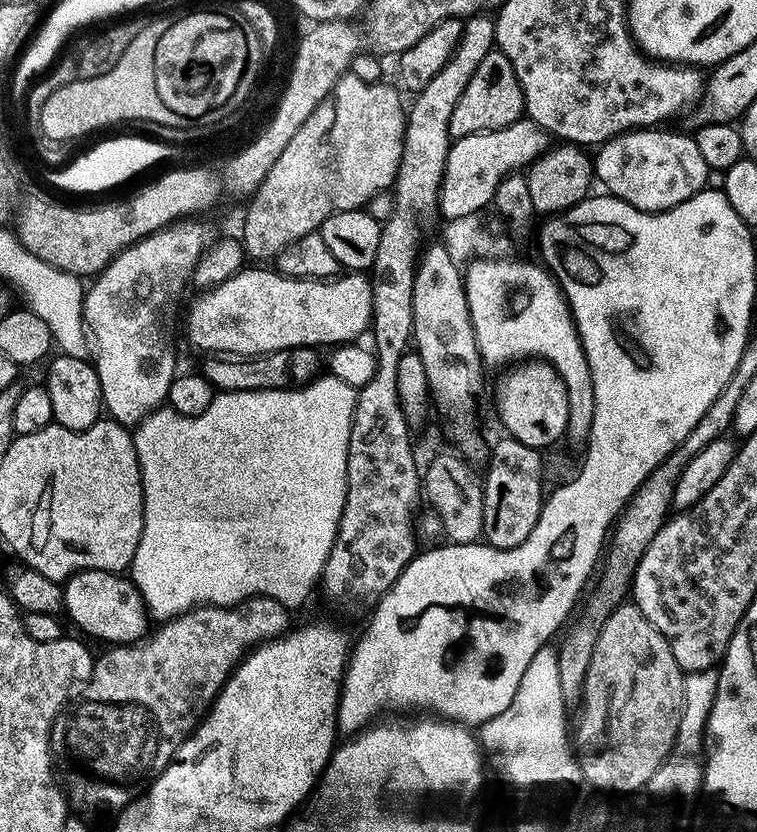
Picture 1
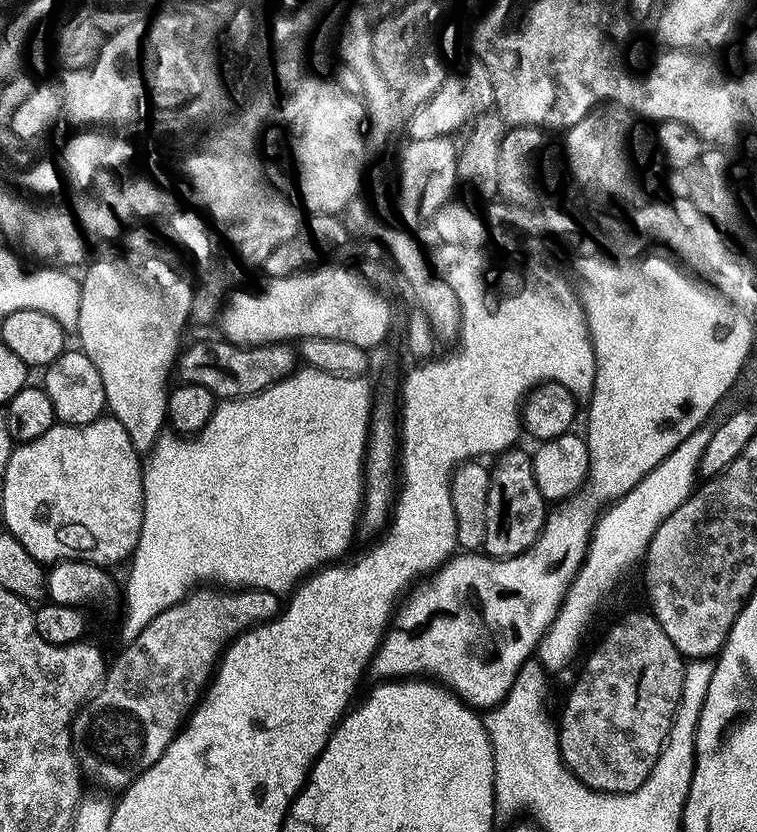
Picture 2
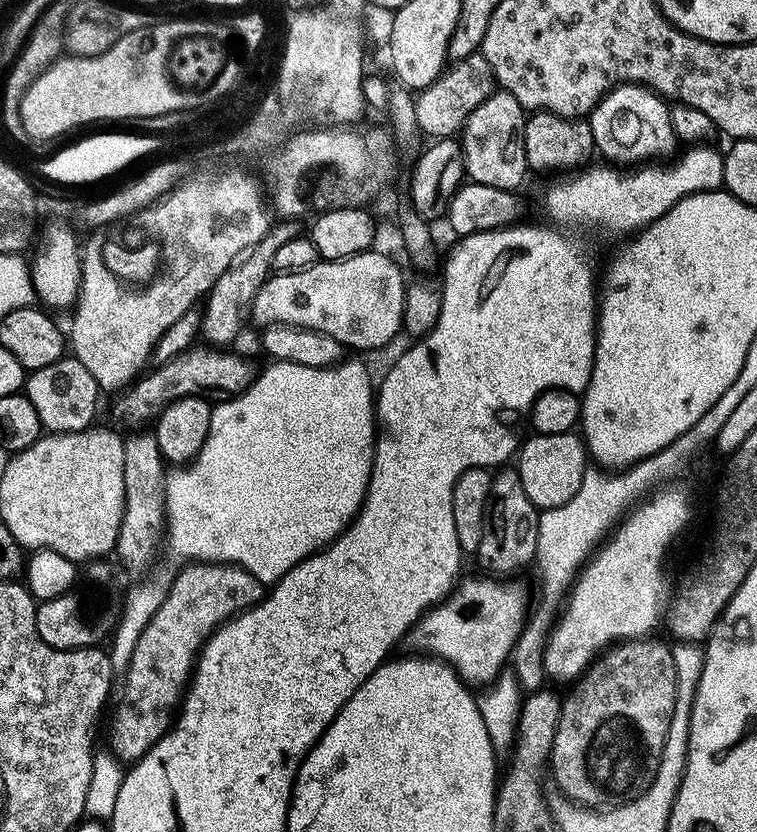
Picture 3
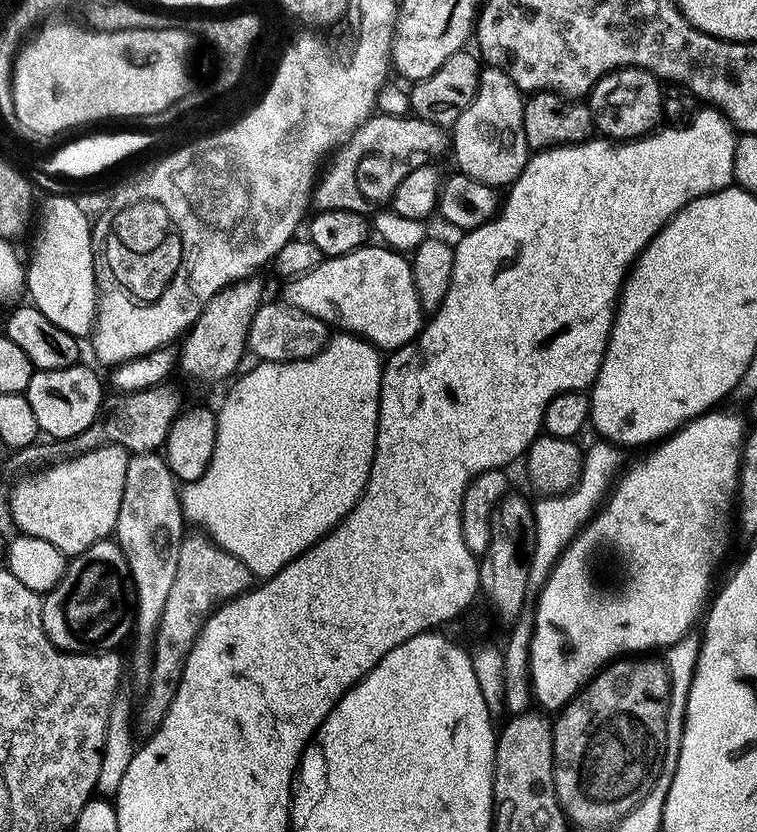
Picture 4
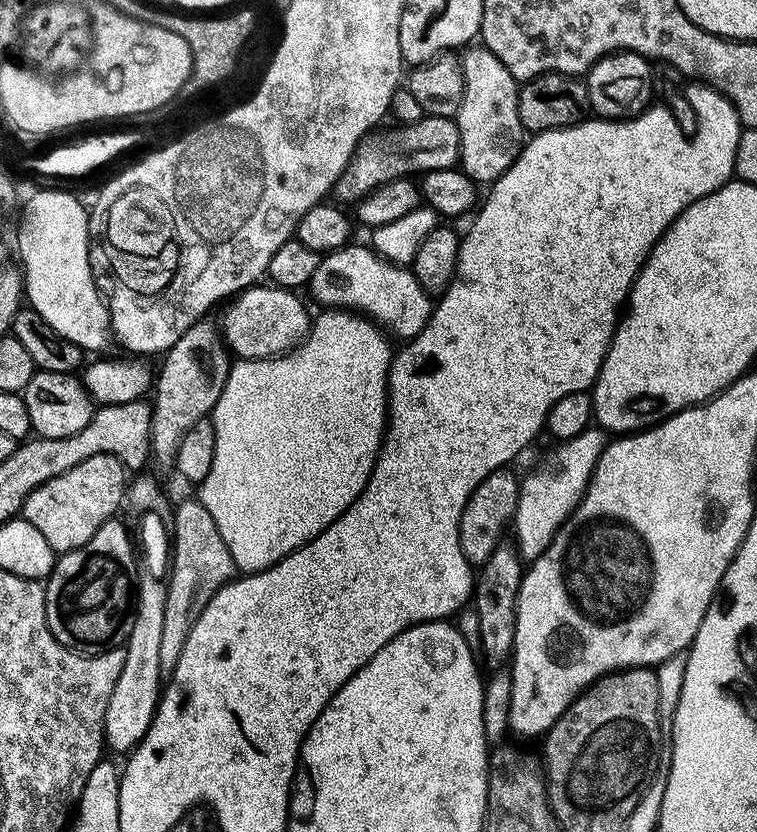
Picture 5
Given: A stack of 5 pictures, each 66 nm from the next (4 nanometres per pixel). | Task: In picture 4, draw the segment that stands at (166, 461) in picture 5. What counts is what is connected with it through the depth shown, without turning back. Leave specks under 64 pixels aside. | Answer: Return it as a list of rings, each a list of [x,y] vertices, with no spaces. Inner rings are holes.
[[[251,276],[228,284],[210,298],[183,337],[182,348],[178,350],[179,371],[204,384],[231,379],[239,371],[239,361],[246,356],[249,324],[264,298],[260,278]]]

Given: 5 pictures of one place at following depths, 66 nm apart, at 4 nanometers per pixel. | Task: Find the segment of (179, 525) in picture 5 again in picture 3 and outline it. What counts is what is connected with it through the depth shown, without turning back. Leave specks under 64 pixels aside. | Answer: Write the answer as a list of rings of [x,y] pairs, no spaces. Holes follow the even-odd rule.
[[[188,562],[172,584],[167,585],[162,606],[150,618],[134,646],[134,654],[128,659],[128,670],[123,673],[125,693],[112,709],[112,743],[110,749],[120,762],[135,762],[158,743],[172,727],[174,717],[181,707],[184,693],[189,687],[197,655],[213,632],[232,617],[253,608],[266,595],[266,584],[255,572],[248,572],[236,564],[209,564],[207,562]]]

